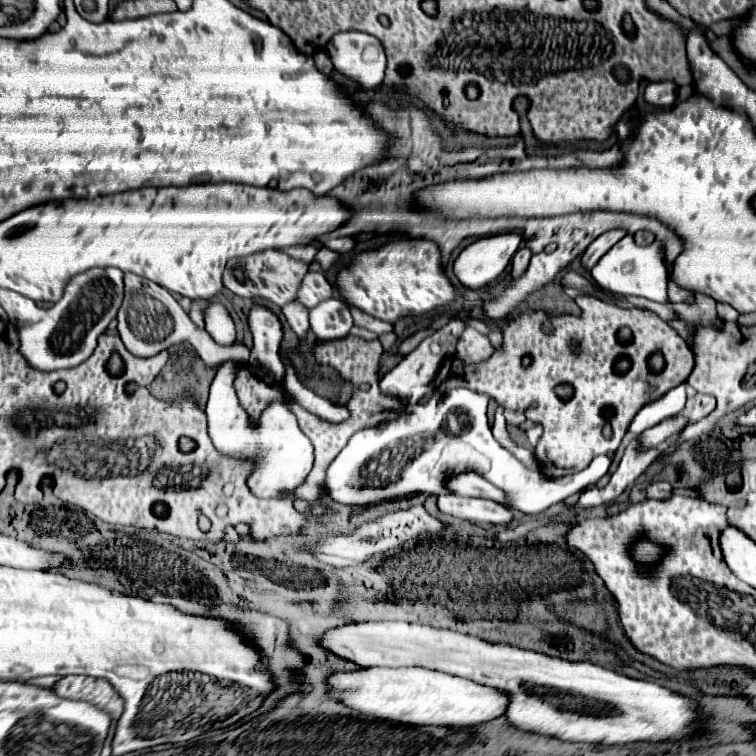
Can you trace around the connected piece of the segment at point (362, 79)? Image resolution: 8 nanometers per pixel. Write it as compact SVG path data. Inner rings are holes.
M359 31L337 33L331 43L327 43L327 57L335 71L359 83L365 91L381 85L385 77L387 57L383 45L373 35ZM371 49L373 55L369 53Z

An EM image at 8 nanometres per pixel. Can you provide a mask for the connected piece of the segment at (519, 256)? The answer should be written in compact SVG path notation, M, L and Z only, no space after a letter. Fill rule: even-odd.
M525 247L515 253L515 257L513 257L513 271L511 271L513 277L519 277L519 275L525 271L529 259L531 259L531 251L525 249Z

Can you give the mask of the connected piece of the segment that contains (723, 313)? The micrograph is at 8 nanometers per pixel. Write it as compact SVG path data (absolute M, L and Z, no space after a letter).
M718 302L716 309L719 318L724 322L734 322L737 321L739 317L739 313L726 303Z

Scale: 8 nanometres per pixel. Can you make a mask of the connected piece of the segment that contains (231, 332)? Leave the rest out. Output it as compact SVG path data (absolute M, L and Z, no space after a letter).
M211 303L205 311L205 329L219 345L235 343L235 325L221 303Z

